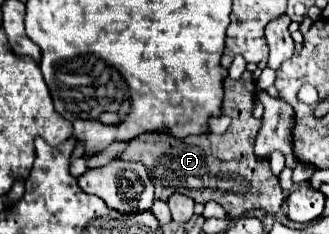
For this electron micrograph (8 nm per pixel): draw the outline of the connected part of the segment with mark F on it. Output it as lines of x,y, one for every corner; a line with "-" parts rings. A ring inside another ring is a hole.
244,72
238,80
226,80
224,114
232,118
226,134
204,134
188,138
162,138
160,134
142,134
126,146
116,158
142,162
154,184
156,200
168,200
172,194
184,194
198,204
218,202
230,218
238,218
252,208
276,214
286,202
280,190
280,180
272,174
268,162
254,158
254,140
260,130
260,120
252,116
256,102
256,80
252,72

